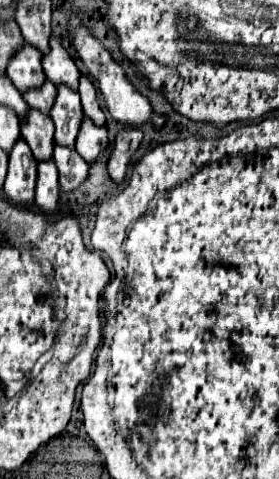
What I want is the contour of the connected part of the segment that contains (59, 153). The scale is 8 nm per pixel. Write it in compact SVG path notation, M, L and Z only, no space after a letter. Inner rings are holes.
M55 147L53 161L59 169L59 185L63 191L75 191L89 175L89 165L67 147Z

